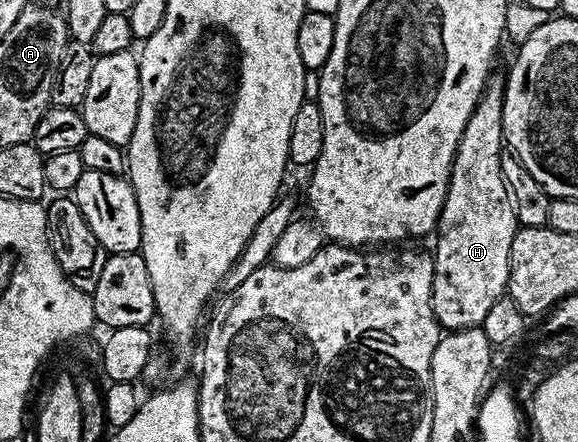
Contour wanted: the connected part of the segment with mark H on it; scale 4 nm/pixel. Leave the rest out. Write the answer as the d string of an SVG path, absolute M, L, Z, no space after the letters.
M491 73L464 128L464 136L460 136L450 169L446 199L438 217L436 234L439 238L432 249L432 308L439 326L446 332L481 326L492 304L507 293L510 284L512 240L520 229L520 223L502 174L502 109L505 95L503 75Z

